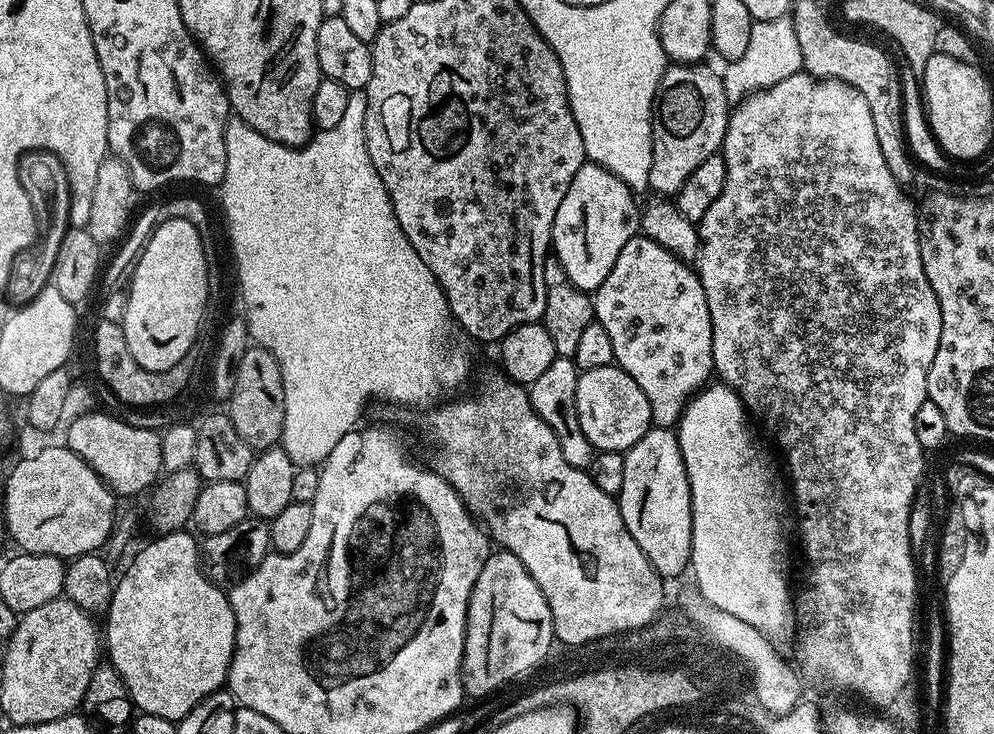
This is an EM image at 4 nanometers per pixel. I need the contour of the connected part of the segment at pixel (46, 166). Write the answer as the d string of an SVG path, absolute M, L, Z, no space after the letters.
M26 152L20 158L18 178L22 190L30 198L32 212L36 216L36 236L32 245L19 252L12 260L12 269L8 275L8 299L13 305L29 304L42 290L52 282L54 261L58 258L58 246L68 233L72 214L72 191L66 178L62 162L53 152Z

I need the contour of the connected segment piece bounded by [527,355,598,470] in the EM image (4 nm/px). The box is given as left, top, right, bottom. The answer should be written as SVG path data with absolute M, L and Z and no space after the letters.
M556 355L549 368L539 378L534 378L532 384L527 385L527 390L530 406L534 406L538 418L542 418L542 422L546 422L550 430L554 430L554 438L558 438L558 446L562 446L566 462L570 462L570 466L586 470L590 462L594 462L598 449L592 445L590 438L586 438L586 434L582 434L582 422L578 422L576 395L580 374L572 357Z

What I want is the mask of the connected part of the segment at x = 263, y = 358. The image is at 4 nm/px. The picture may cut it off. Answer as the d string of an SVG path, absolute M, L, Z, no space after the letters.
M248 346L236 360L234 390L226 401L226 411L234 430L253 450L274 448L280 444L280 435L286 418L286 402L282 390L282 374L274 354L259 346Z

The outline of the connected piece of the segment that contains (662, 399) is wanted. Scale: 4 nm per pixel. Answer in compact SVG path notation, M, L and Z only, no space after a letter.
M637 234L626 242L626 246L622 246L618 262L614 262L614 270L610 270L610 274L606 274L606 282L596 288L594 303L595 323L610 334L610 342L614 346L614 363L616 367L626 370L626 374L638 382L642 394L646 394L653 425L675 425L689 400L709 383L714 372L710 306L706 306L706 294L697 269L670 254L670 250L658 246L658 242L648 236Z

